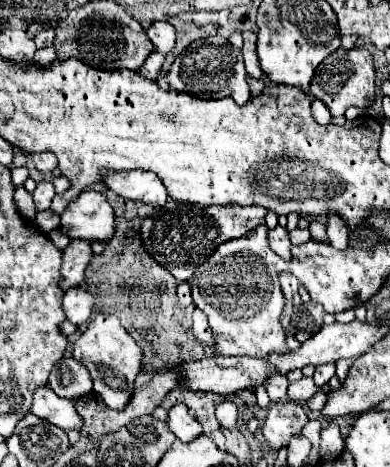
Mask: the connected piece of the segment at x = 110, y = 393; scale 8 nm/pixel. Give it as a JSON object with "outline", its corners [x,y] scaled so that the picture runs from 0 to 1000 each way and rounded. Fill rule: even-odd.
{"outline":[[[251,670],[205,713],[200,730],[190,730],[185,764],[231,794],[231,807],[241,816],[241,837],[267,854],[267,863],[287,876],[313,876],[338,846],[333,833],[344,824],[344,812],[359,799],[364,747],[318,709],[308,683],[282,670]]]}

